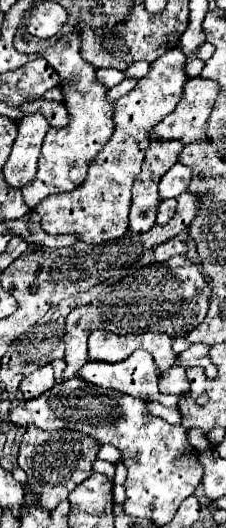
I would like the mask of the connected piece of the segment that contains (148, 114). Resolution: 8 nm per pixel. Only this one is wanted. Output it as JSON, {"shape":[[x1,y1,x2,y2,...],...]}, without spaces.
{"shape":[[173,48,165,52,145,78,137,86,113,102,113,124,115,132,103,150,89,162,85,182,73,192,47,196,41,200,35,210,41,216,41,228,47,234,75,234,87,244,101,244,107,240,121,238,129,228,129,208,131,208,131,186,135,176,141,172,143,156,149,144,149,134,153,126,173,112,175,104,181,100,183,84,187,74,183,70,185,56,181,50]]}

